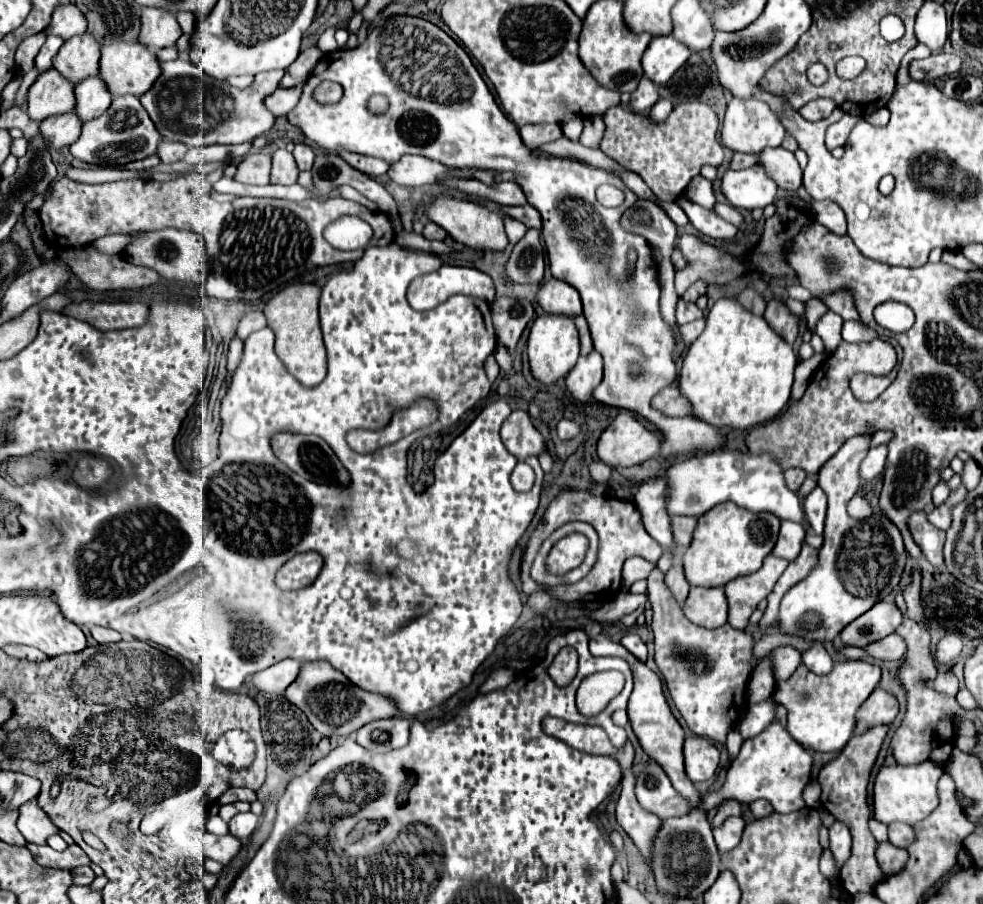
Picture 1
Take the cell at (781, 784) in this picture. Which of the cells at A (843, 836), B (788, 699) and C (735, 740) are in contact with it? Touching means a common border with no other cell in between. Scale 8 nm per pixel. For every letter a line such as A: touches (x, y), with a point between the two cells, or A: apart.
A: apart
B: touches (796, 740)
C: touches (739, 751)

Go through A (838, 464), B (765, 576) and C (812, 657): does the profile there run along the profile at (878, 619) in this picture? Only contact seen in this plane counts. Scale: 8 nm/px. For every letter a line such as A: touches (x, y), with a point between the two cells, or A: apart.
A: touches (858, 616)
B: apart
C: apart

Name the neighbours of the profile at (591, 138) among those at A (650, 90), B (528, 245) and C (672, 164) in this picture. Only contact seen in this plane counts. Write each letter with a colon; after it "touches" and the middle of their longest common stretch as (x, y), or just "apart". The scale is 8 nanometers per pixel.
A: apart
B: apart
C: touches (603, 132)

